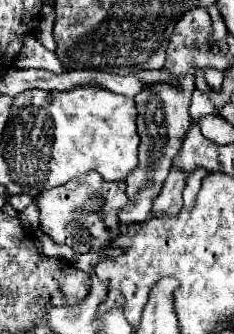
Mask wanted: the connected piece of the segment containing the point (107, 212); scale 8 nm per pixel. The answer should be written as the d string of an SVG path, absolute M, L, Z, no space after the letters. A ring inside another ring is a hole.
M91 171L79 179L71 179L63 187L41 191L35 199L39 209L41 231L61 245L91 245L91 249L103 247L107 241L119 235L117 211L127 203L123 181L105 181L99 173Z

